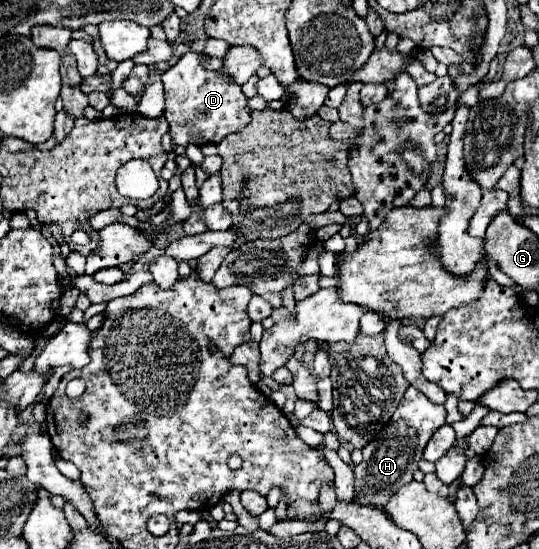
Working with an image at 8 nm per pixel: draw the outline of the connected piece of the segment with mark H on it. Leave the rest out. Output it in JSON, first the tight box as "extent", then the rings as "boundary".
{"extent":[353,387,447,509],"boundary":[[[409,387],[405,391],[399,407],[395,409],[393,417],[389,419],[389,423],[379,433],[379,437],[375,437],[373,441],[369,441],[369,445],[365,445],[363,461],[353,467],[353,475],[355,475],[355,501],[359,501],[359,505],[369,505],[369,507],[381,509],[383,505],[387,505],[387,499],[395,491],[399,491],[403,485],[413,481],[413,473],[419,469],[419,461],[423,459],[423,449],[425,449],[427,441],[431,439],[431,435],[445,423],[445,417],[447,417],[447,411],[445,411],[443,405],[431,403],[423,393],[419,393],[417,389]]]}

